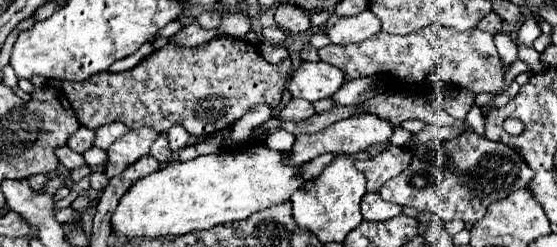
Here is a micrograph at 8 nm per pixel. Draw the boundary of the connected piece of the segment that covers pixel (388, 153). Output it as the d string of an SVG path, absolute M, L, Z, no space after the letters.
M389 146L373 160L357 160L355 168L367 178L367 192L379 192L379 188L399 176L411 164L413 150L407 146Z

